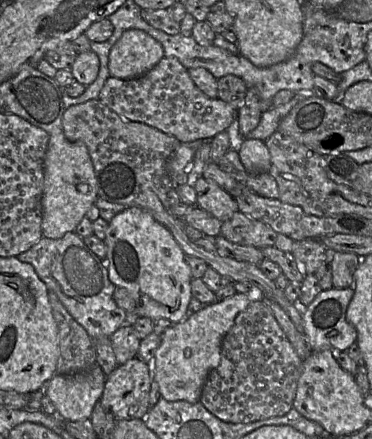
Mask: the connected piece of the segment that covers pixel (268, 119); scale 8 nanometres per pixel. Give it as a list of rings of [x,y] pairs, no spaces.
[[[300,91],[295,93],[292,99],[284,105],[277,107],[271,107],[268,110],[262,112],[260,122],[258,126],[251,131],[245,139],[260,139],[265,141],[275,131],[277,131],[280,121],[289,113],[289,111],[297,105],[299,102],[313,98],[314,92]]]

